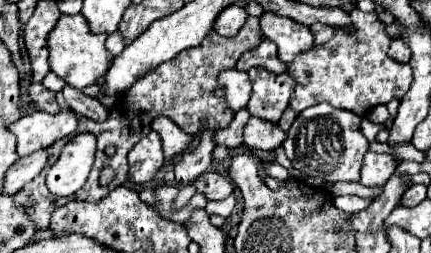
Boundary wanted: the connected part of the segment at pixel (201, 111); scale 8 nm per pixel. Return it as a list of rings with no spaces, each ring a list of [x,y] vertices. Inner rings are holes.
[[[249,17],[245,21],[245,25],[241,27],[241,31],[235,35],[235,37],[221,37],[217,35],[215,31],[211,31],[203,43],[199,47],[191,47],[187,51],[181,51],[181,55],[177,55],[173,61],[167,61],[163,65],[159,65],[157,69],[149,71],[147,75],[143,75],[137,83],[133,83],[133,87],[123,95],[125,99],[121,103],[115,105],[115,109],[109,111],[109,117],[105,123],[97,123],[93,119],[87,119],[87,117],[81,117],[79,119],[79,127],[73,135],[69,137],[63,137],[63,141],[57,141],[53,143],[53,147],[49,149],[49,161],[45,167],[51,167],[57,159],[59,159],[59,153],[61,149],[79,133],[93,133],[97,137],[97,153],[95,153],[95,163],[93,163],[93,169],[89,173],[89,179],[85,183],[85,187],[81,187],[81,191],[77,191],[77,195],[71,195],[71,197],[65,197],[65,199],[57,199],[57,195],[53,195],[49,189],[47,189],[47,183],[45,183],[45,175],[37,175],[31,183],[25,185],[25,191],[21,191],[17,195],[17,203],[29,203],[29,197],[31,201],[37,201],[33,203],[31,207],[31,217],[35,219],[37,227],[41,229],[47,229],[51,225],[51,215],[57,207],[65,205],[67,201],[73,201],[73,199],[85,199],[85,201],[99,201],[103,199],[109,191],[113,191],[115,187],[119,187],[125,179],[127,179],[127,153],[131,151],[131,147],[151,131],[151,121],[159,115],[165,115],[169,117],[171,121],[175,121],[185,133],[189,135],[195,135],[201,131],[201,125],[207,125],[211,129],[225,129],[231,119],[233,119],[233,111],[229,111],[227,103],[225,103],[225,95],[223,95],[223,89],[219,87],[217,83],[217,75],[225,69],[233,69],[237,59],[257,47],[259,43],[263,41],[263,31],[261,31],[261,25],[259,25],[259,17]],[[107,145],[115,145],[117,151],[113,157],[105,155],[105,147]],[[109,165],[115,169],[115,177],[109,185],[101,185],[99,183],[99,173],[101,169]]]

